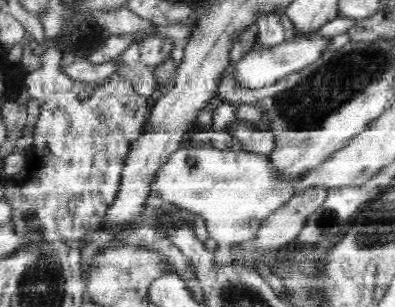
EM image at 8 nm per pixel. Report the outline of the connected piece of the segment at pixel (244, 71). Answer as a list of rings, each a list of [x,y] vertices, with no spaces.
[[[323,36],[313,39],[294,38],[270,49],[262,49],[258,45],[242,56],[233,68],[229,67],[229,70],[240,87],[246,89],[264,88],[264,86],[275,84],[275,82],[316,62],[327,51],[326,46],[330,39]]]

